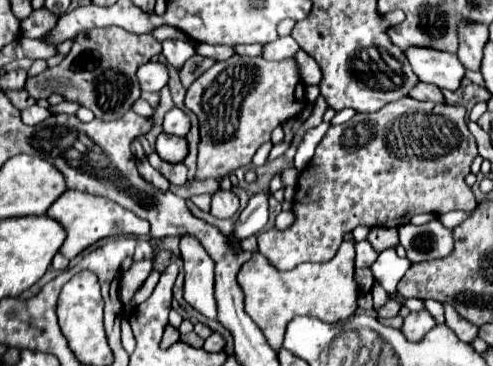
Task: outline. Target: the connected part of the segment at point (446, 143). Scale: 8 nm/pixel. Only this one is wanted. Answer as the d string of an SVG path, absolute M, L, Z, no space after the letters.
M410 96L390 102L378 112L356 114L352 120L340 126L330 126L322 142L316 146L316 154L298 178L294 200L294 224L288 230L270 228L258 234L258 250L276 268L290 270L302 262L326 262L330 260L344 234L356 226L402 226L412 214L450 210L474 210L476 200L464 178L470 174L470 164L476 158L476 142L464 122L466 110L462 106L420 102Z

